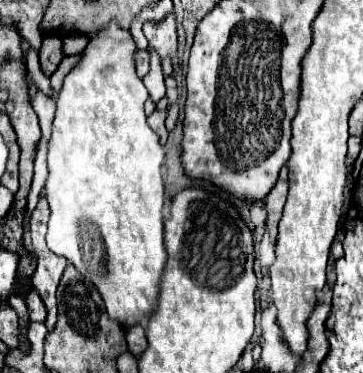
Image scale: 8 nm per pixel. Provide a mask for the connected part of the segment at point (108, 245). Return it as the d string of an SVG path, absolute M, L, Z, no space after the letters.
M117 20L89 36L87 48L63 78L63 86L55 98L57 110L51 122L51 138L47 142L49 174L43 188L51 210L47 230L49 250L67 258L97 286L109 318L119 320L123 326L143 324L151 316L167 262L161 214L165 202L161 178L165 148L145 122L143 104L149 94L143 80L135 74L135 52L137 44L131 32L121 28Z

